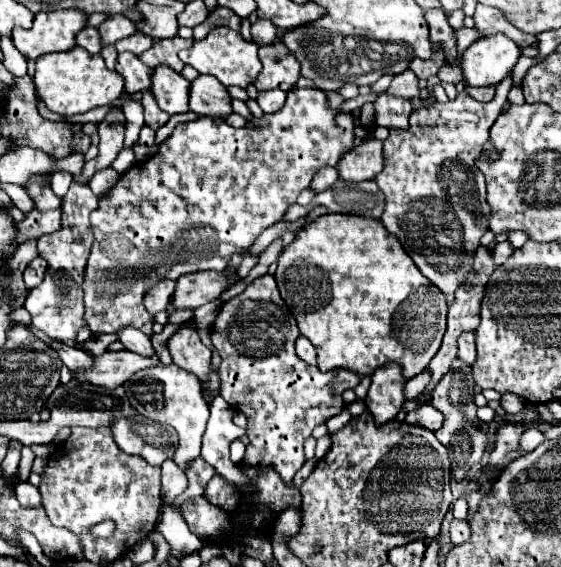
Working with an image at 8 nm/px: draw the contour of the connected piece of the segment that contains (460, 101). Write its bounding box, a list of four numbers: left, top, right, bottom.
[375,77,511,295]

